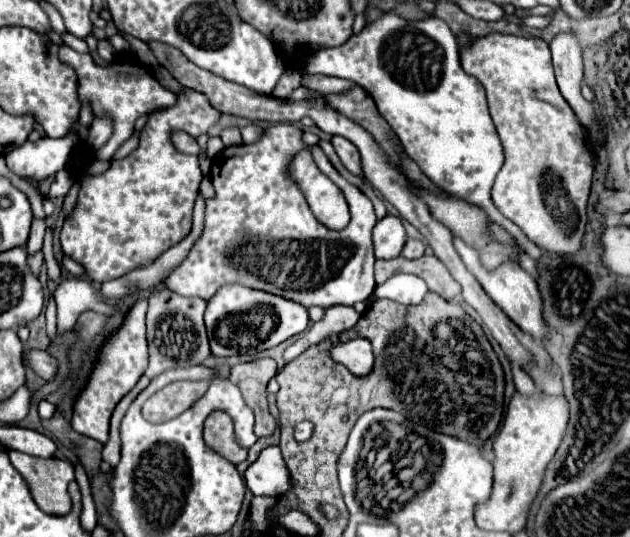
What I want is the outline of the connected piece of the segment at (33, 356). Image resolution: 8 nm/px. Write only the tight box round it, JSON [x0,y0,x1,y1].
[23,348,57,380]

